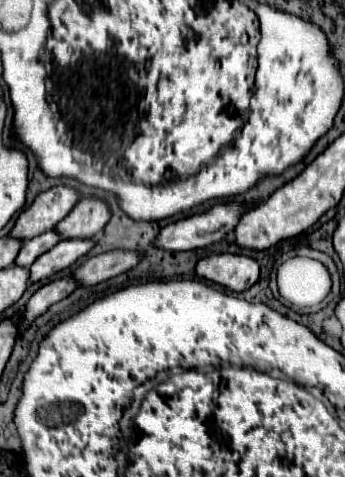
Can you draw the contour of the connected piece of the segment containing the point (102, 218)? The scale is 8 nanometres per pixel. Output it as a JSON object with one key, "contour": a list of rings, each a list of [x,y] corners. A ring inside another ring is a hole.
{"contour":[[[89,196],[81,198],[71,214],[57,224],[61,238],[93,238],[103,232],[103,226],[109,222],[111,210],[109,204],[101,198]]]}

